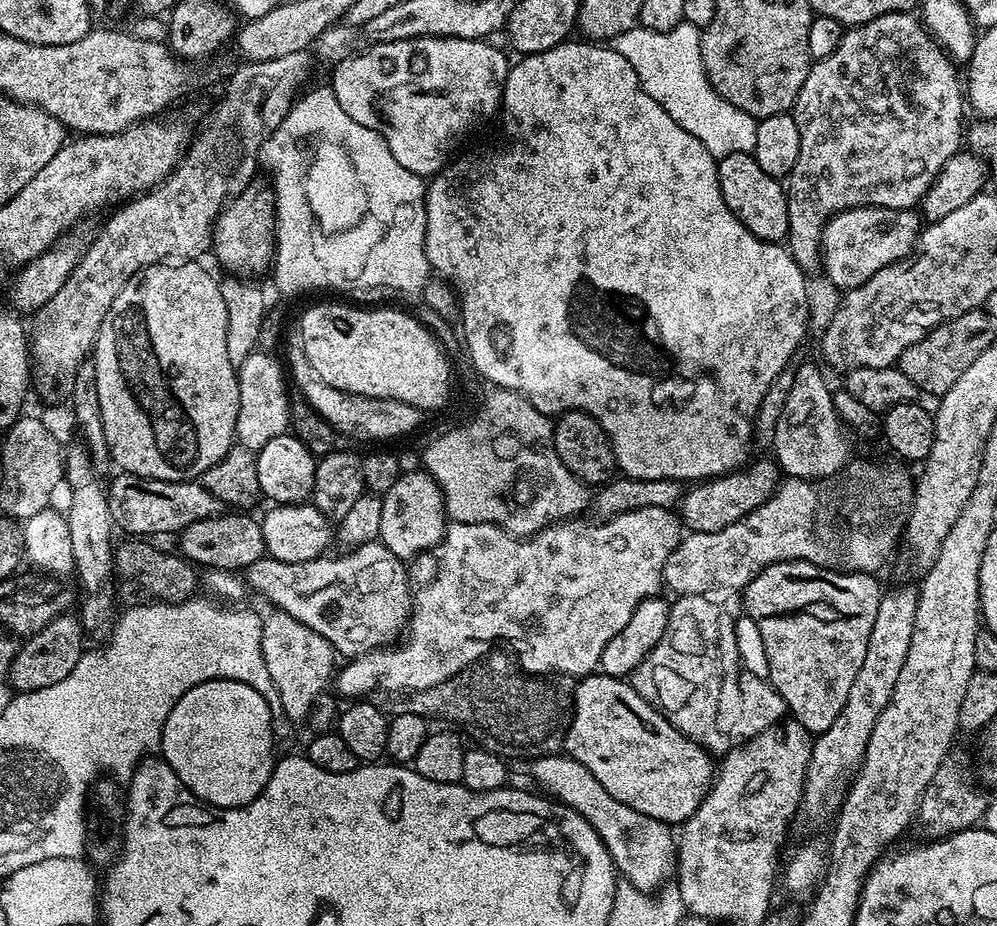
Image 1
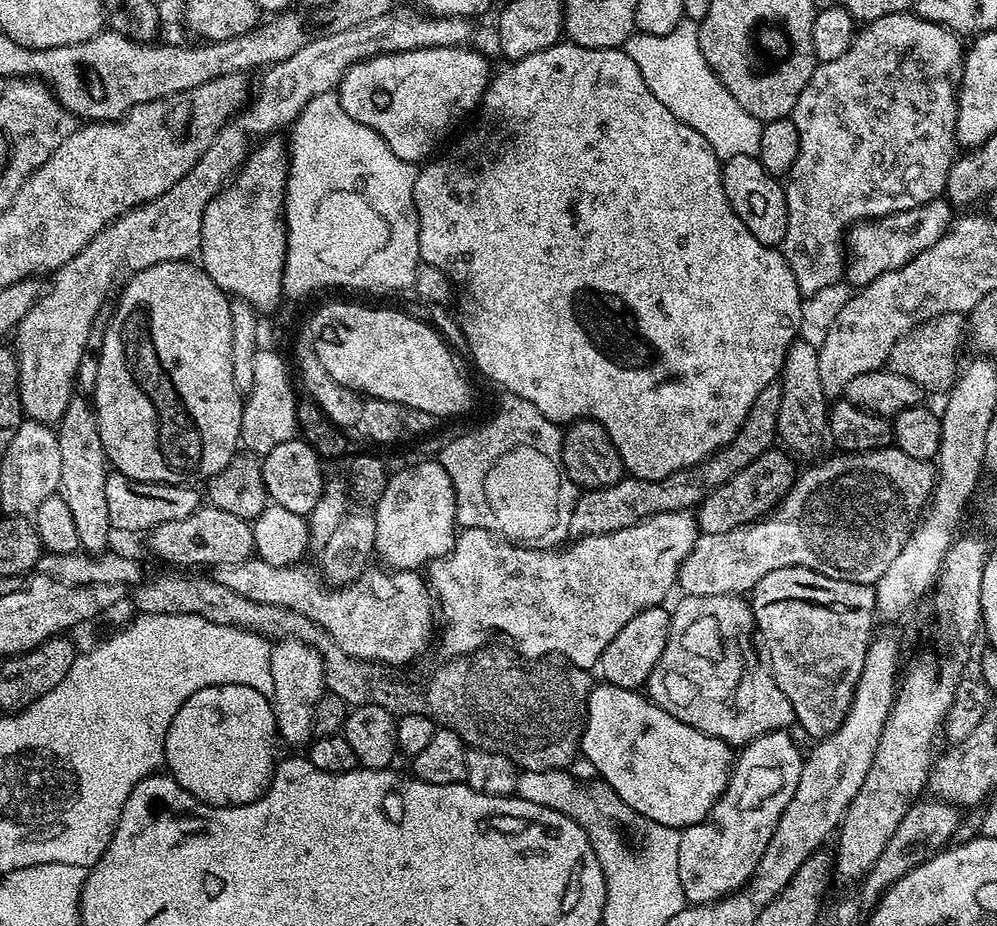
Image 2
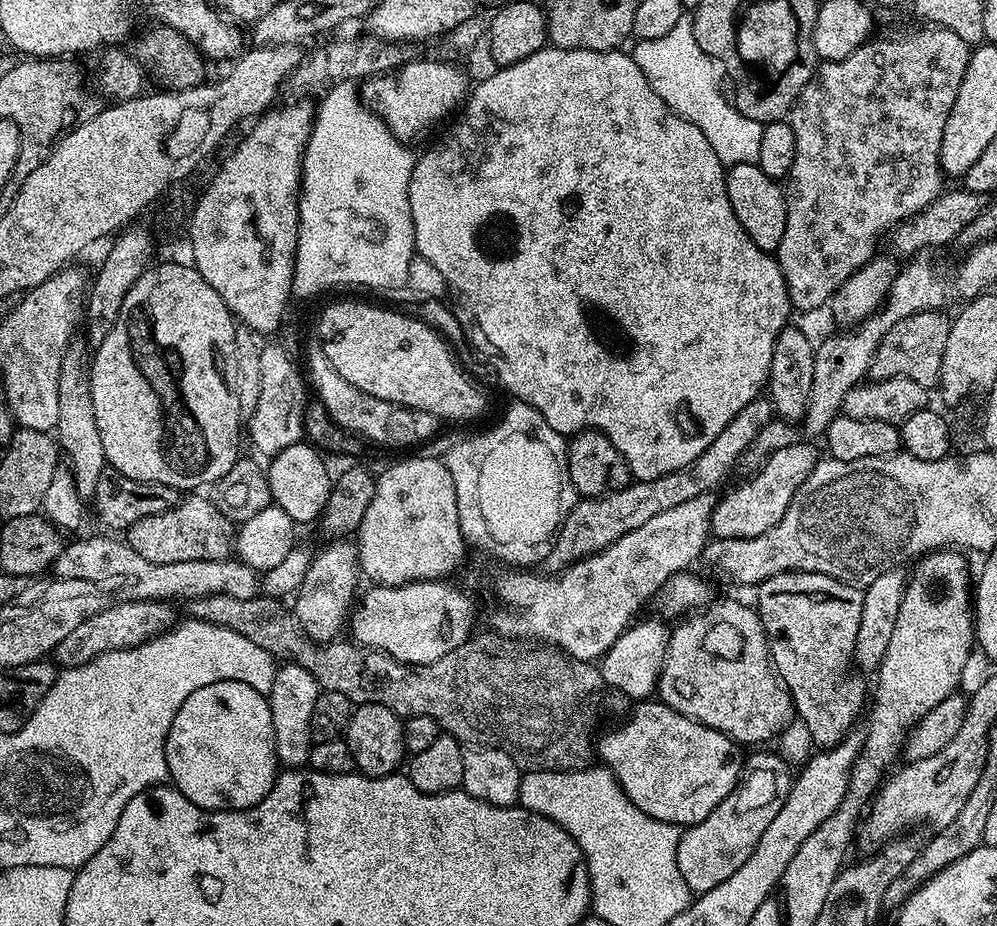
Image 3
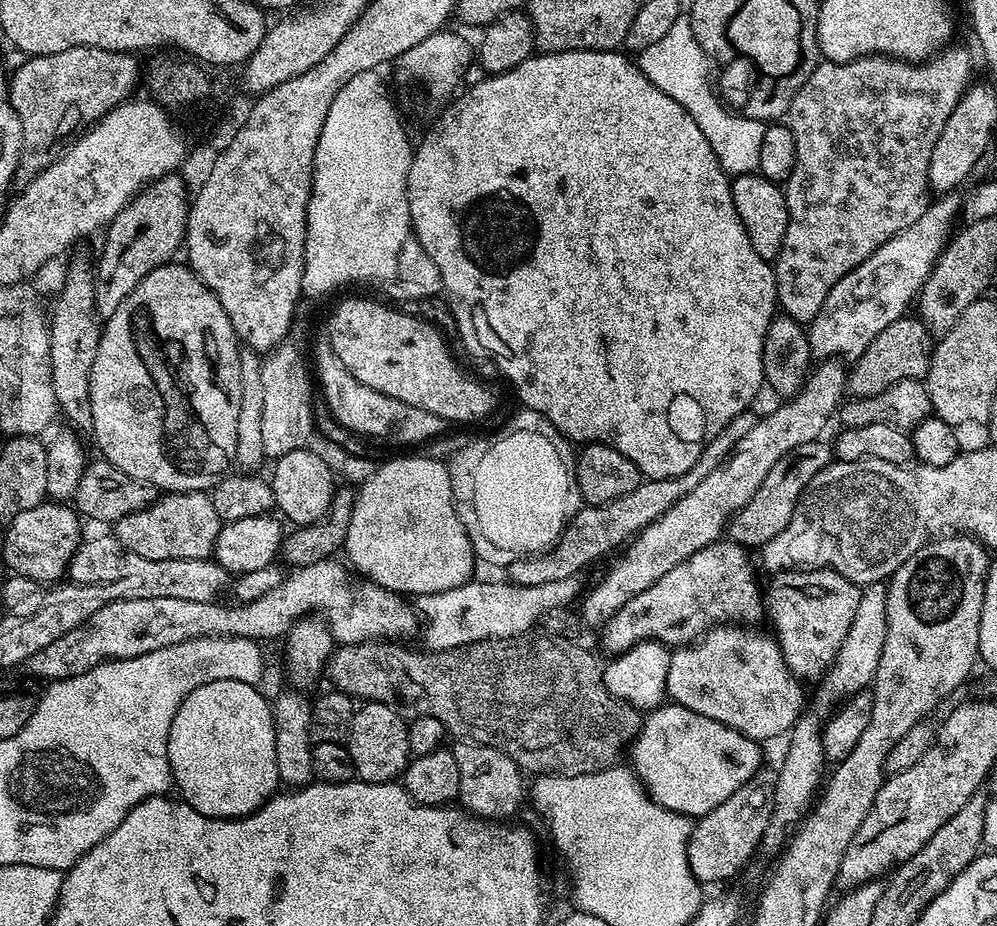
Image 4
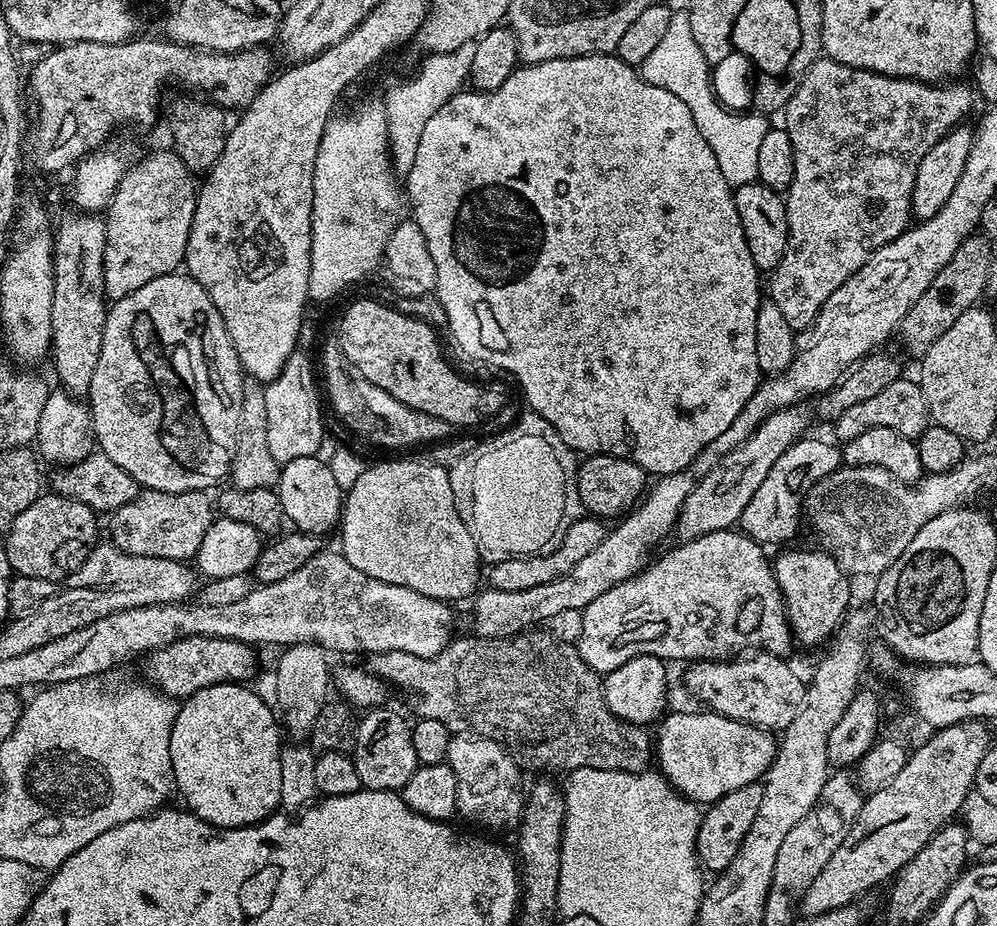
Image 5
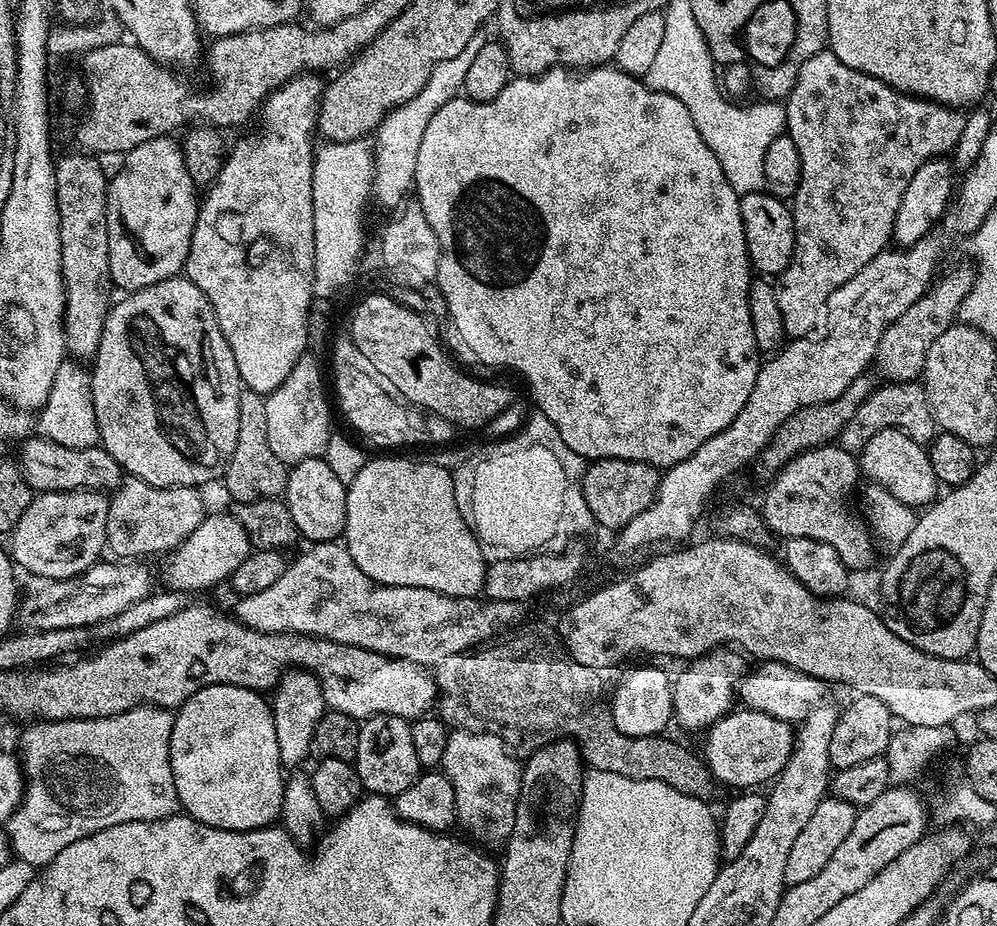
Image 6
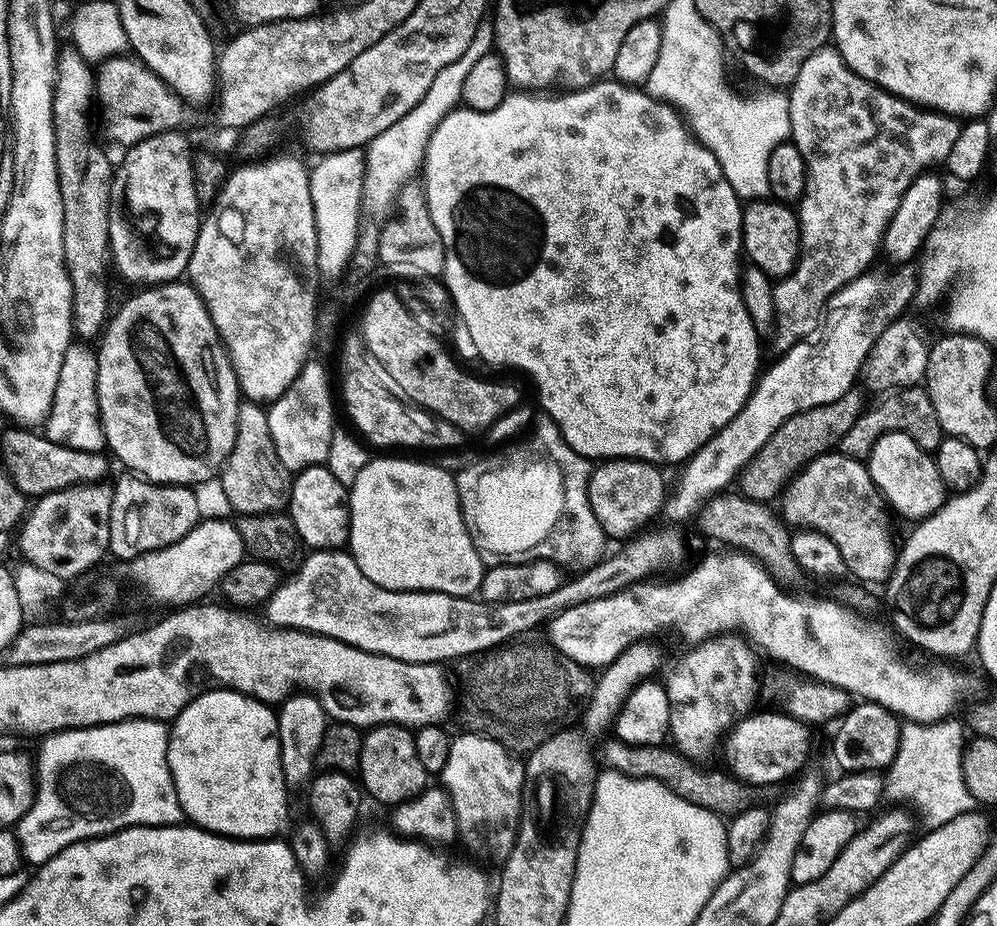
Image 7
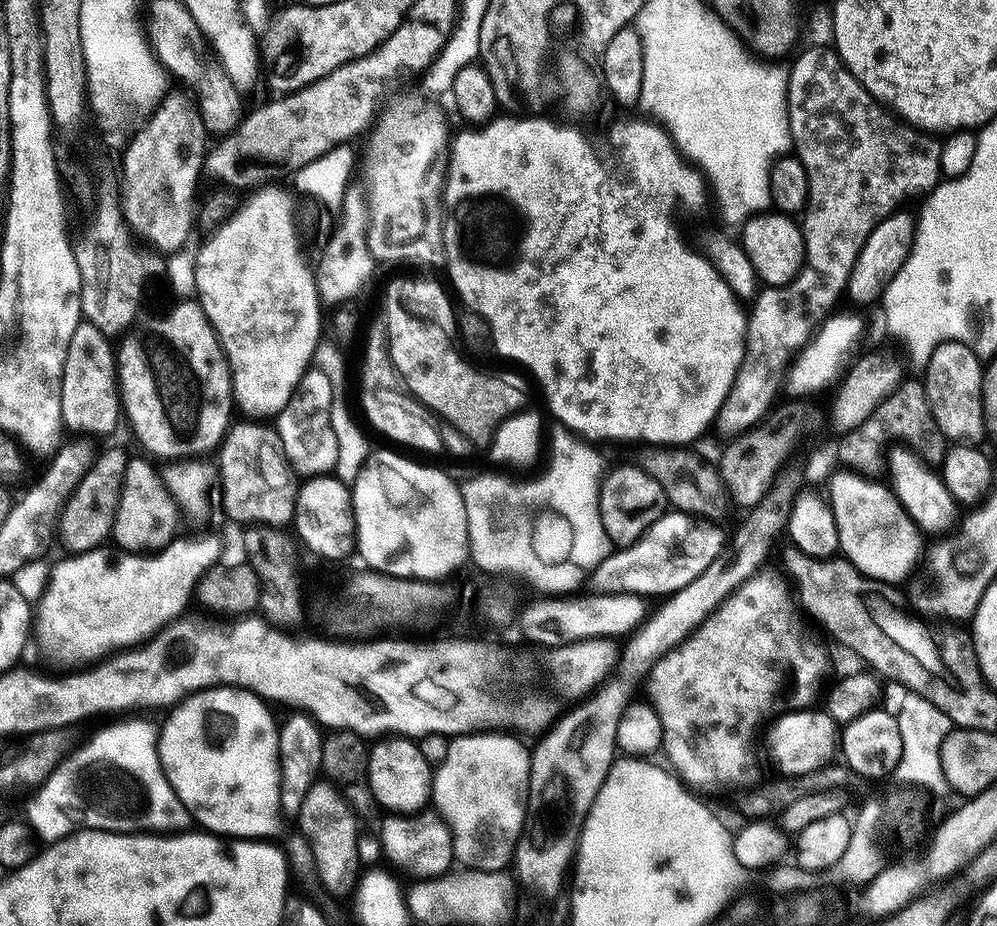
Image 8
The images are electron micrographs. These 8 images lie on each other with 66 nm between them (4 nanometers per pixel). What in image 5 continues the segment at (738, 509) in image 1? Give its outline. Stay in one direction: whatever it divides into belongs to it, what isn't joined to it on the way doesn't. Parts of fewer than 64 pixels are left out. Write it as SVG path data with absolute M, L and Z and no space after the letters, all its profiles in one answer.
M811 438L799 440L794 442L794 446L790 446L790 450L786 450L786 454L782 454L782 458L778 458L778 462L774 462L770 474L766 474L766 478L762 481L762 486L754 490L750 506L742 510L739 531L760 544L771 546L779 540L790 539L799 530L809 490L813 484L817 484L819 480L841 467L841 449L831 439L829 440L811 440Z

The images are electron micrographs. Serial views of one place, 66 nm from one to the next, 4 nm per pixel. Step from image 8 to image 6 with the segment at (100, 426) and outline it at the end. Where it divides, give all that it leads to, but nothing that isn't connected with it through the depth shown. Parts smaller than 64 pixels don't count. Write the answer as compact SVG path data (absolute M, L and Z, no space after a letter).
M66 358L58 366L58 374L54 374L54 386L50 386L50 394L38 412L38 432L45 440L58 446L94 448L100 444L100 431L92 401L92 378L89 369L80 364L83 363Z

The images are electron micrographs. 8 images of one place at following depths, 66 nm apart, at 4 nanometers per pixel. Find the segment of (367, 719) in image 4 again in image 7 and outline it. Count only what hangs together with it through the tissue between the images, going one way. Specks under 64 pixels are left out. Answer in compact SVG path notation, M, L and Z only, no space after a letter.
M377 724L367 729L363 738L358 780L367 795L369 792L380 804L395 806L424 791L430 774L422 770L422 761L414 750L413 729L403 724Z

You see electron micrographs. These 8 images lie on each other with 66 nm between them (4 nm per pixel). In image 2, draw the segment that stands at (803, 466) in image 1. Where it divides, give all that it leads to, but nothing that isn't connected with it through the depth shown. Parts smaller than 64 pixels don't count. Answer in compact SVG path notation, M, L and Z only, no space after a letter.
M801 338L793 340L784 359L784 367L780 370L778 383L782 392L776 432L779 443L797 457L812 456L819 450L820 443L826 440L830 407L822 390L822 378L818 378L818 348L808 345Z

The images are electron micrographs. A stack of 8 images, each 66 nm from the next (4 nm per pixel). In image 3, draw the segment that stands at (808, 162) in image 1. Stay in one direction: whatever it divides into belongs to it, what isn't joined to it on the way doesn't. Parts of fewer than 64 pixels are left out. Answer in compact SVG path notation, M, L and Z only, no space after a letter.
M920 26L913 32L896 32L893 36L870 38L858 50L851 52L841 60L826 60L817 67L810 82L798 94L792 105L790 123L796 135L796 153L794 166L790 166L790 174L786 177L786 234L782 234L782 242L775 250L775 258L780 264L782 278L786 278L786 290L790 294L790 302L797 313L814 310L831 301L832 295L850 279L853 274L877 255L876 243L880 235L891 233L904 220L909 220L926 206L930 206L939 198L945 187L946 177L940 171L940 147L942 132L946 130L946 118L950 118L950 106L954 106L954 98L958 94L958 86L962 86L962 74L966 74L970 45L958 36L951 28L937 26Z

